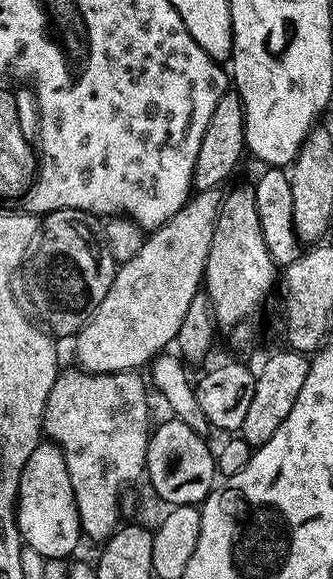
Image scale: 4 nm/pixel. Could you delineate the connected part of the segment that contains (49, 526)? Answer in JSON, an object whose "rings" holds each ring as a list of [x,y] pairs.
{"rings":[[[52,441],[41,442],[23,469],[17,494],[17,524],[24,546],[35,549],[46,561],[68,560],[77,542],[82,542],[81,518],[77,512],[71,477],[67,473],[67,461],[60,447]]]}

